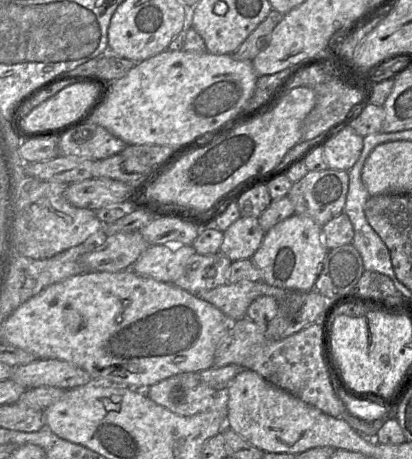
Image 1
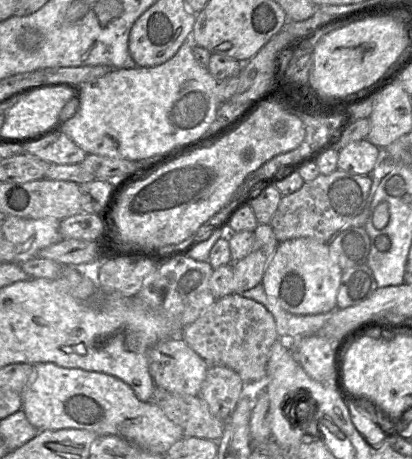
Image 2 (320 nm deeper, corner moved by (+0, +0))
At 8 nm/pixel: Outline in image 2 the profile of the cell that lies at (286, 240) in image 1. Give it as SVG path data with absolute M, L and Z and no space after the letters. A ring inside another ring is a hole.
M301 237L280 242L267 269L262 284L268 296L277 299L286 311L297 315L315 315L337 309L337 293L343 269L335 261L326 242Z

